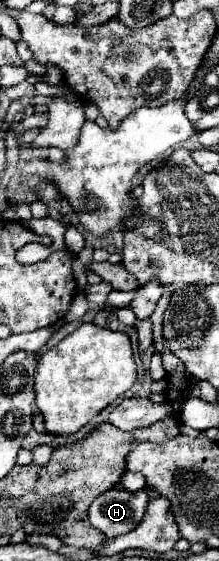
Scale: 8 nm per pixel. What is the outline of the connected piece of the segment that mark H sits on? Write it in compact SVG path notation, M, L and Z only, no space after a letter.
M111 488L93 500L89 508L89 520L109 540L127 534L139 526L147 510L149 490L117 490Z

